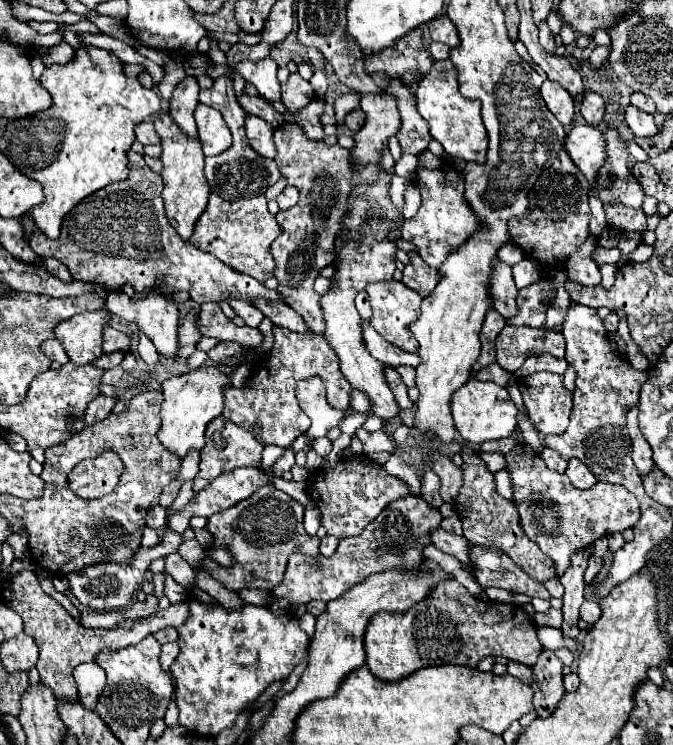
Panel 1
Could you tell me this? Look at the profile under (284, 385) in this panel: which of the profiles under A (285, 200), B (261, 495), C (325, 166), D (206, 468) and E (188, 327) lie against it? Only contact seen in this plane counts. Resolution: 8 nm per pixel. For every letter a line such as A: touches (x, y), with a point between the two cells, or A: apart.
A: apart
B: apart
C: touches (316, 333)
D: touches (234, 422)
E: apart

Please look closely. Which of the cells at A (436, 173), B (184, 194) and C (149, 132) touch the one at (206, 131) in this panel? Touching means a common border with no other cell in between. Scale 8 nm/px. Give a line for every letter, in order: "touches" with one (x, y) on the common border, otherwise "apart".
A: apart
B: touches (201, 146)
C: apart

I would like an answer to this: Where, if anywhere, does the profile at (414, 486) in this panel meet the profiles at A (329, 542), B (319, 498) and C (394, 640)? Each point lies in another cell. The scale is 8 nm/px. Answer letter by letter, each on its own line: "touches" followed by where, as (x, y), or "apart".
A: apart
B: touches (397, 478)
C: apart

